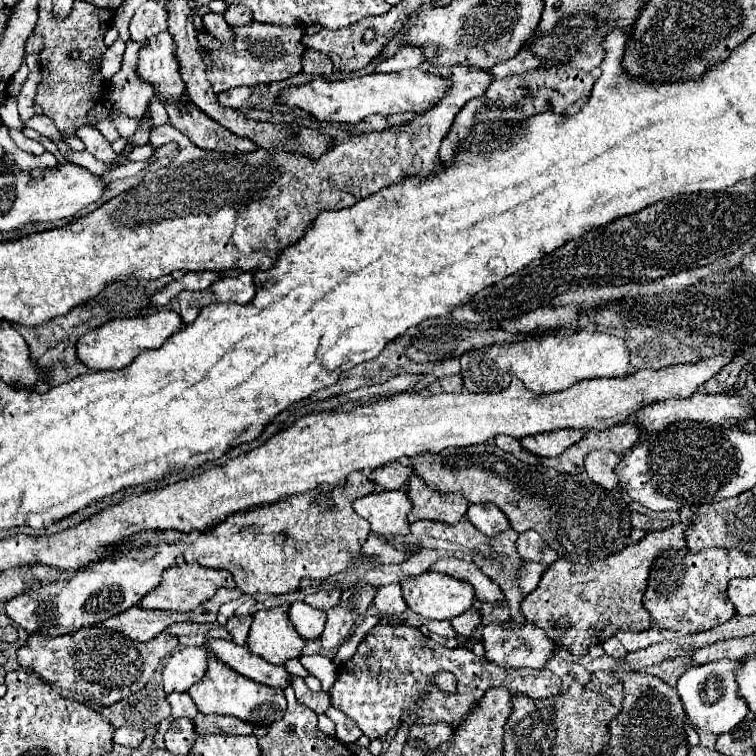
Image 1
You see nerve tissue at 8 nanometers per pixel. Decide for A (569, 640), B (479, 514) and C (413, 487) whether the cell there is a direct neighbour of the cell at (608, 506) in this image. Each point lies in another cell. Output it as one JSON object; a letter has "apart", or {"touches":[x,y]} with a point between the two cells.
{"A":{"touches":[592,561]},"B":{"touches":[496,507]},"C":{"touches":[441,491]}}

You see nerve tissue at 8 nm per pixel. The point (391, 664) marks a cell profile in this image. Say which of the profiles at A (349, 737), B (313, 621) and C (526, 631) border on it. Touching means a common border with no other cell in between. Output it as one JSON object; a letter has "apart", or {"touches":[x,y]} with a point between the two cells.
{"A":{"touches":[355,724]},"B":"apart","C":{"touches":[510,668]}}

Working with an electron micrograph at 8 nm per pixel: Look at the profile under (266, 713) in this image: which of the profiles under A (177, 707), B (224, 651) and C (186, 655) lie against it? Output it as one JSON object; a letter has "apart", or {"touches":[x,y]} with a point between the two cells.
{"A":{"touches":[192,701]},"B":{"touches":[244,675]},"C":{"touches":[202,676]}}

